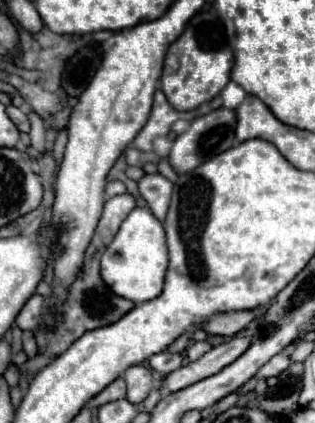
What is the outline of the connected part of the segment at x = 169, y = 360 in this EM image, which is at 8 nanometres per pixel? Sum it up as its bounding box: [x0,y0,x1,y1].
[150,351,184,375]

